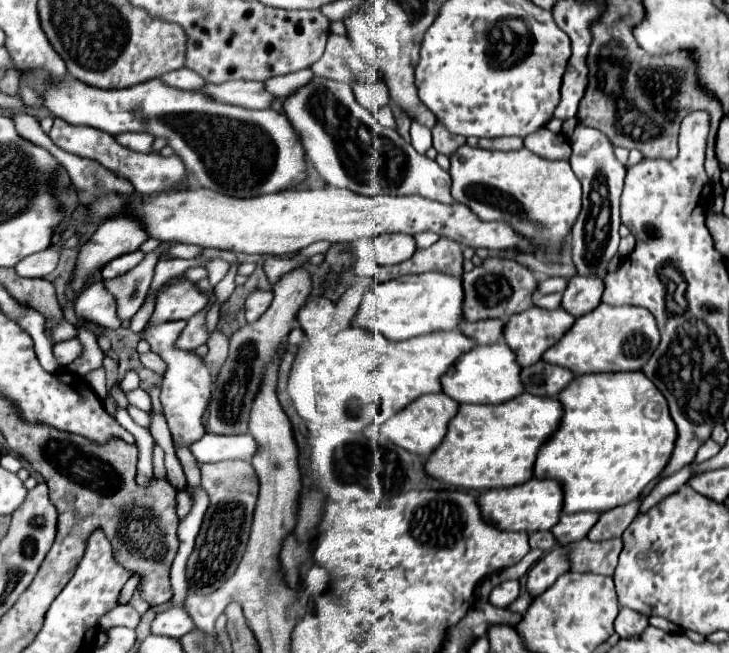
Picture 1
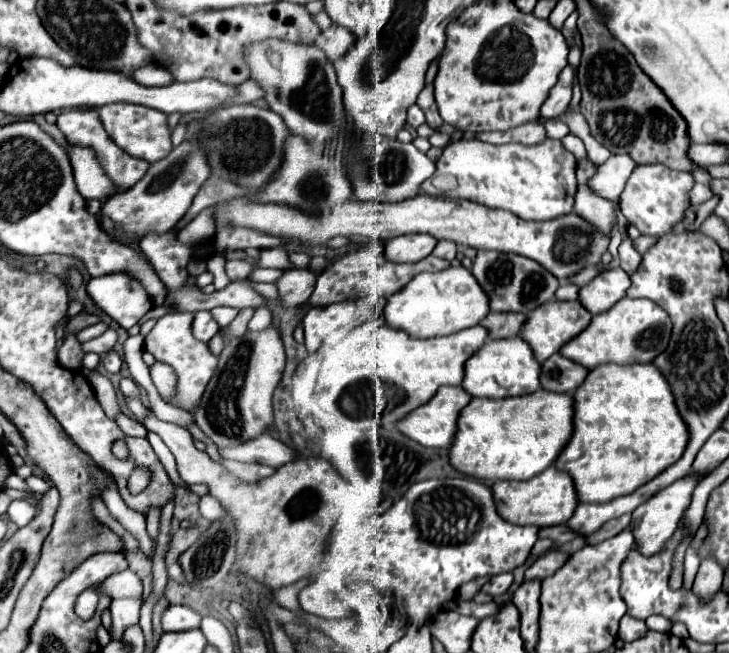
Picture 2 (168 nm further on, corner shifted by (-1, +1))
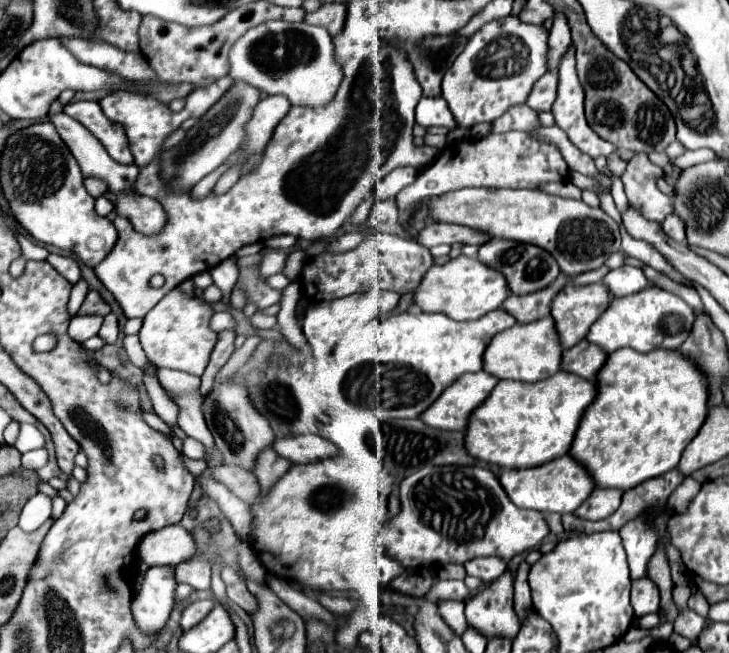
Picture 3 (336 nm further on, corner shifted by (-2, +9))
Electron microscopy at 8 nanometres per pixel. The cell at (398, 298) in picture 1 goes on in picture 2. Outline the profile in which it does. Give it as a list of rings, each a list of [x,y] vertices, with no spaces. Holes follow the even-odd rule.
[[[446,268],[440,272],[424,272],[414,276],[402,290],[386,298],[384,320],[396,330],[404,330],[412,338],[448,336],[458,330],[476,326],[488,314],[488,296],[466,268]]]

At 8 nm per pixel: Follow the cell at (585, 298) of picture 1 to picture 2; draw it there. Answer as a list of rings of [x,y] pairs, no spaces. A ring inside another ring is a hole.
[[[622,268],[606,270],[594,278],[594,282],[588,282],[580,288],[578,300],[590,310],[590,314],[600,314],[608,308],[612,308],[618,300],[624,298],[626,288],[630,286],[630,278]]]

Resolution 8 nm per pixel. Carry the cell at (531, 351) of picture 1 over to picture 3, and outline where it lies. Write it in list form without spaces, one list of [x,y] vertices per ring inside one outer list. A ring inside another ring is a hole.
[[[597,282],[589,286],[567,284],[551,304],[551,316],[559,330],[565,348],[579,344],[593,322],[609,308],[615,296],[607,284]]]

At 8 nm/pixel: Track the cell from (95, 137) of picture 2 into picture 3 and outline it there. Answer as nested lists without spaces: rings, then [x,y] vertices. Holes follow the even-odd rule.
[[[71,102],[65,106],[67,114],[81,122],[109,152],[109,156],[119,164],[131,164],[131,152],[127,134],[117,122],[111,122],[97,102]]]

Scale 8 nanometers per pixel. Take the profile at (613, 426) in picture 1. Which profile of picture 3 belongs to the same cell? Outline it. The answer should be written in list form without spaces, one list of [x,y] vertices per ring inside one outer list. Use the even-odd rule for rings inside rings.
[[[621,348],[609,354],[607,364],[597,374],[597,380],[597,400],[587,408],[569,454],[593,474],[597,486],[605,488],[629,490],[649,478],[657,478],[673,470],[685,446],[697,436],[707,418],[707,374],[703,374],[691,358],[683,358],[679,350],[653,350],[649,354],[641,354],[633,348]]]

